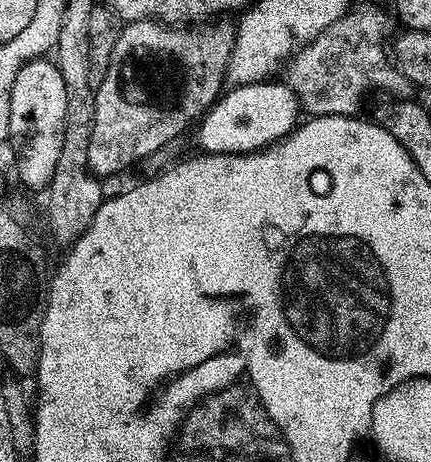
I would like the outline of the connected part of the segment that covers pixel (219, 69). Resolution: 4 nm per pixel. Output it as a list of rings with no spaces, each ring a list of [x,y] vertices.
[[[219,17],[190,25],[168,25],[153,19],[136,19],[120,30],[105,81],[98,83],[95,89],[93,133],[87,150],[89,169],[94,175],[115,175],[141,162],[146,155],[173,142],[190,123],[198,124],[210,111],[215,100],[224,94],[227,70],[236,43],[236,24],[225,20]]]

